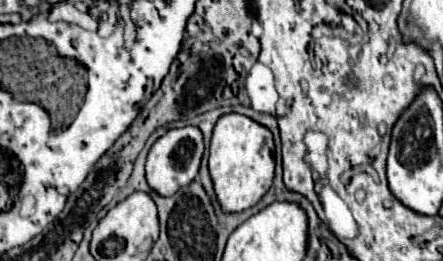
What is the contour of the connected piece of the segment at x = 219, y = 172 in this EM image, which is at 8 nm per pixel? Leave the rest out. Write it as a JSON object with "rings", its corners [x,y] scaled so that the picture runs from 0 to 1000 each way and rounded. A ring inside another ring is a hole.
{"rings":[[[542,433],[501,441],[479,510],[470,632],[492,770],[506,808],[537,816],[578,785],[609,724],[619,686],[614,502]]]}

